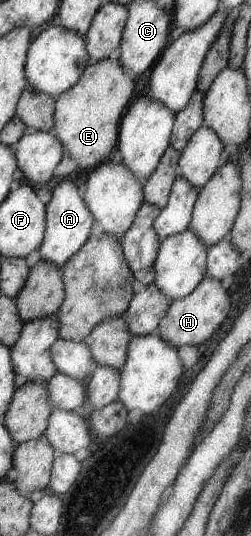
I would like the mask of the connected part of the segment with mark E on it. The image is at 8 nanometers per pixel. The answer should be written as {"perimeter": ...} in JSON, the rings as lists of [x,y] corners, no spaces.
{"perimeter":[[[107,58],[90,64],[78,83],[63,92],[55,102],[54,134],[63,142],[71,157],[77,158],[80,168],[94,169],[100,160],[108,158],[119,143],[120,118],[134,96],[134,80],[118,58]]]}

